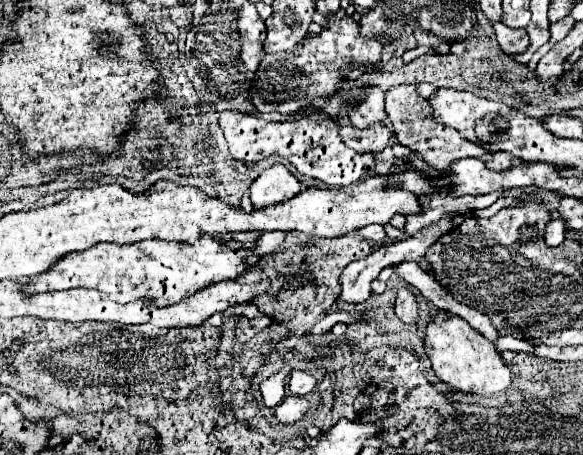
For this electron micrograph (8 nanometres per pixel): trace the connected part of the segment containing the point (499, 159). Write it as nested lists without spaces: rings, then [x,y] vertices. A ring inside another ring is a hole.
[[[496,152],[494,158],[492,158],[490,162],[486,162],[486,166],[488,166],[490,170],[496,170],[496,172],[508,170],[512,164],[514,164],[514,162],[512,162],[512,154],[508,154],[508,152]]]

